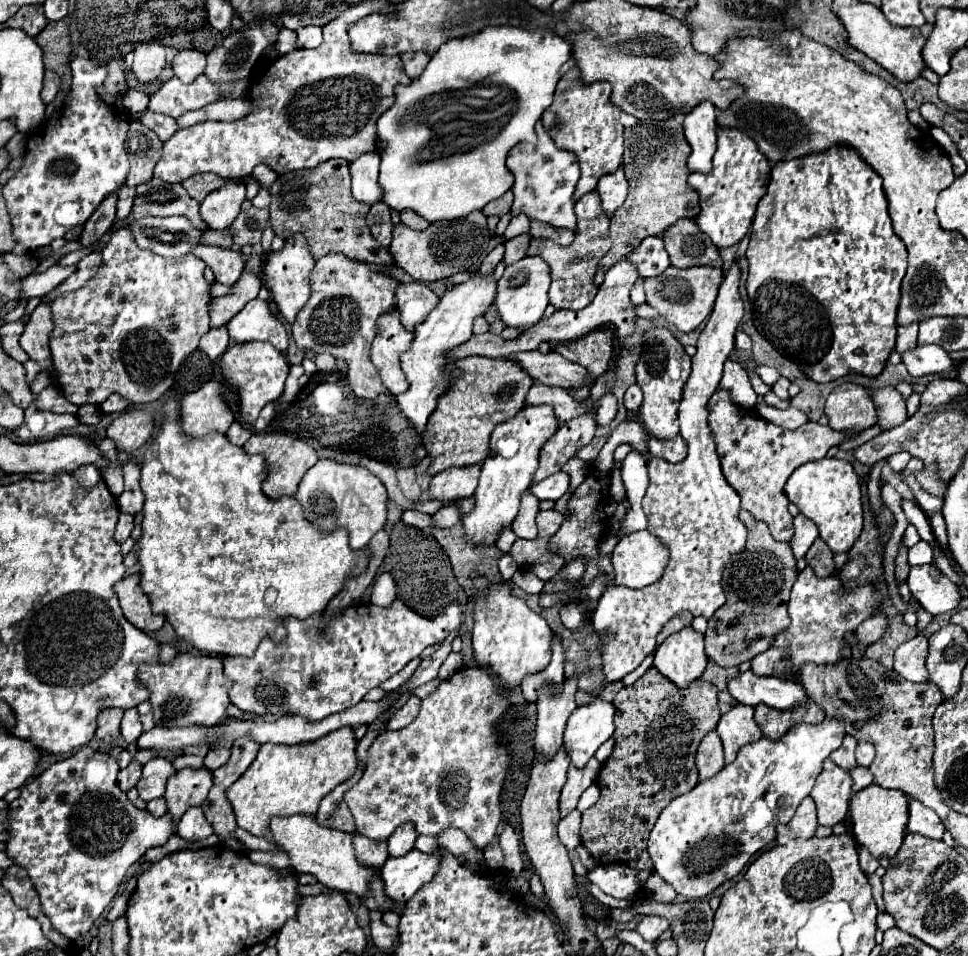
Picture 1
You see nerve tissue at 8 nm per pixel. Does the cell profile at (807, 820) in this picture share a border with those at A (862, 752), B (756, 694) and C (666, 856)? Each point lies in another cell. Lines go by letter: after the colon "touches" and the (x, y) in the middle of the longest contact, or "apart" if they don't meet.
A: apart
B: apart
C: touches (791, 818)

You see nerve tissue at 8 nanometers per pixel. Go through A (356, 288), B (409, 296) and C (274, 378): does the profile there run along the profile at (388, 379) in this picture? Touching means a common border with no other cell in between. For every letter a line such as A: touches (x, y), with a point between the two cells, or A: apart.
A: touches (370, 350)
B: touches (400, 321)
C: apart

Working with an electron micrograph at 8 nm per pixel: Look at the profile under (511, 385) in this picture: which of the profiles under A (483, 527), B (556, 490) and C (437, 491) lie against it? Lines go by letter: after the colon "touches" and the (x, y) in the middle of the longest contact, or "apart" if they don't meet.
A: touches (495, 428)
B: apart
C: touches (457, 466)

